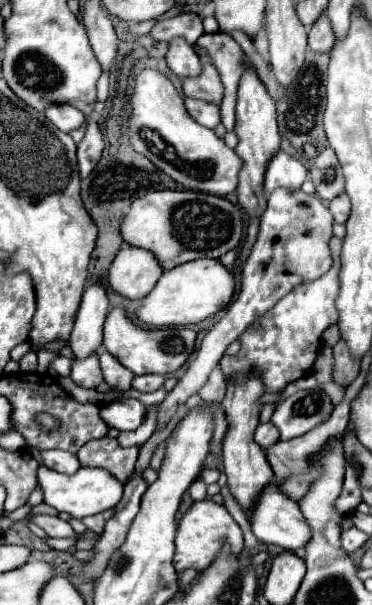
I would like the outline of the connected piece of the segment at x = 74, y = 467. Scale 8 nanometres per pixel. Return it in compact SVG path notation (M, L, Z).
M56 449L56 451L42 451L42 465L46 465L52 471L70 473L70 475L80 469L78 457L72 455L72 453L60 451L60 449Z

